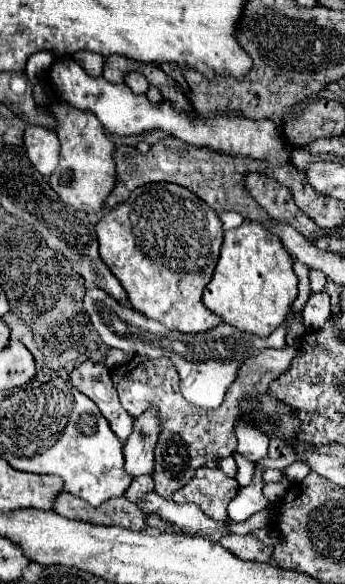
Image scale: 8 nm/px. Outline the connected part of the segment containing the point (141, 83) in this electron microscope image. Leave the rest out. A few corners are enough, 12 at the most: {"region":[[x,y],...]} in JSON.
{"region":[[126,73],[124,83],[134,93],[146,93],[148,81],[142,73]]}

